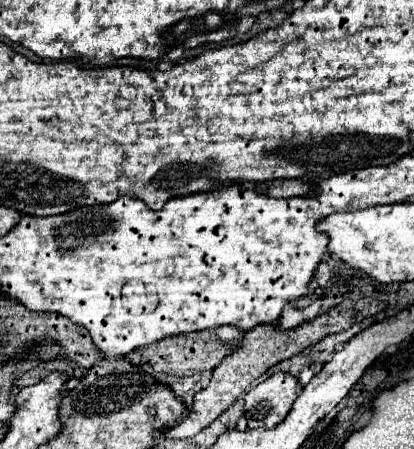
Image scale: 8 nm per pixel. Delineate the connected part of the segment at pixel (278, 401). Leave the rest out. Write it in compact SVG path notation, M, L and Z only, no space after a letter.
M273 373L245 395L245 417L249 429L277 427L291 411L293 401L301 395L297 377L287 373Z

